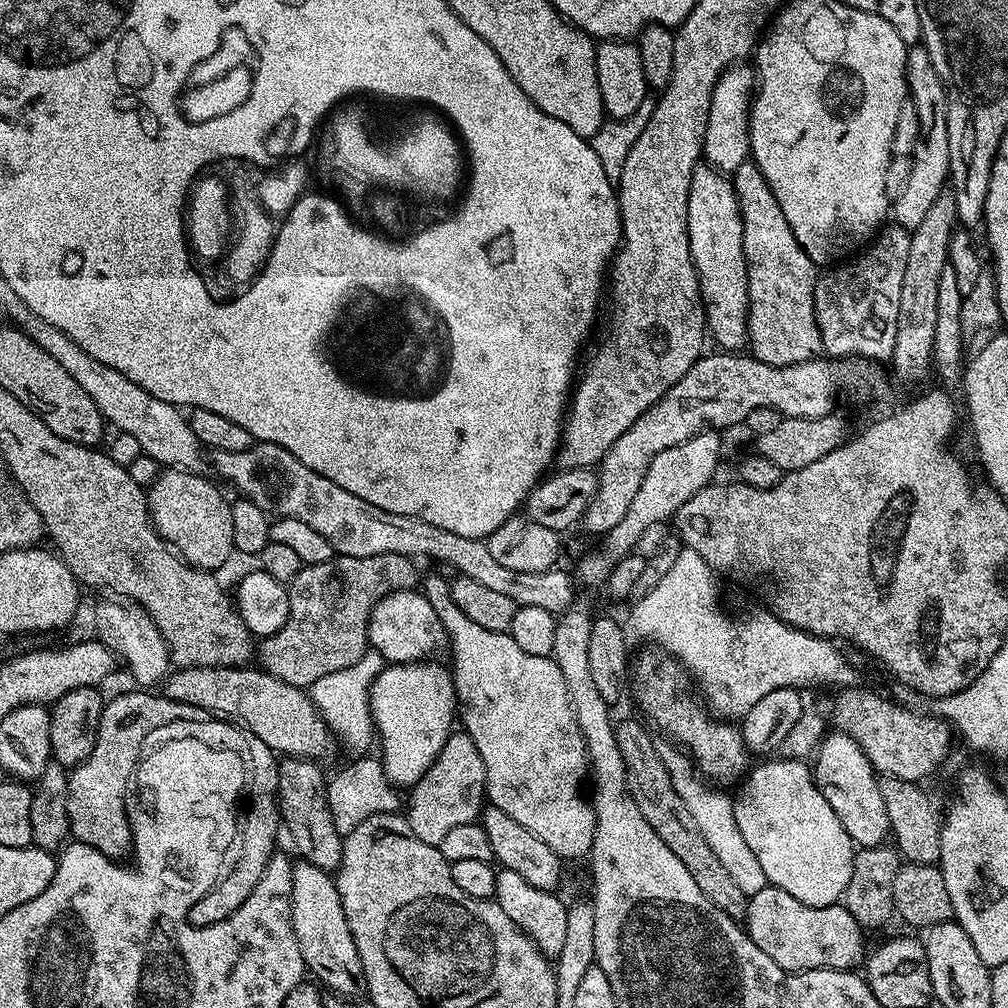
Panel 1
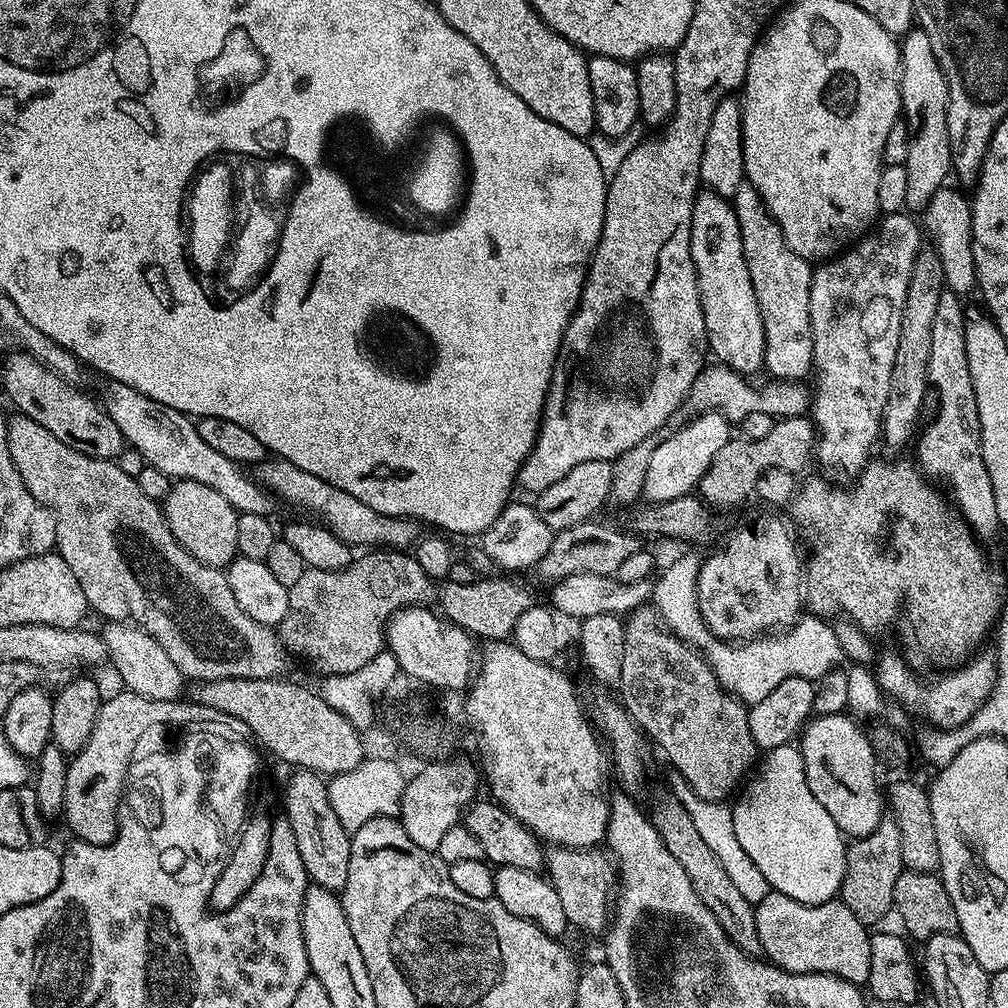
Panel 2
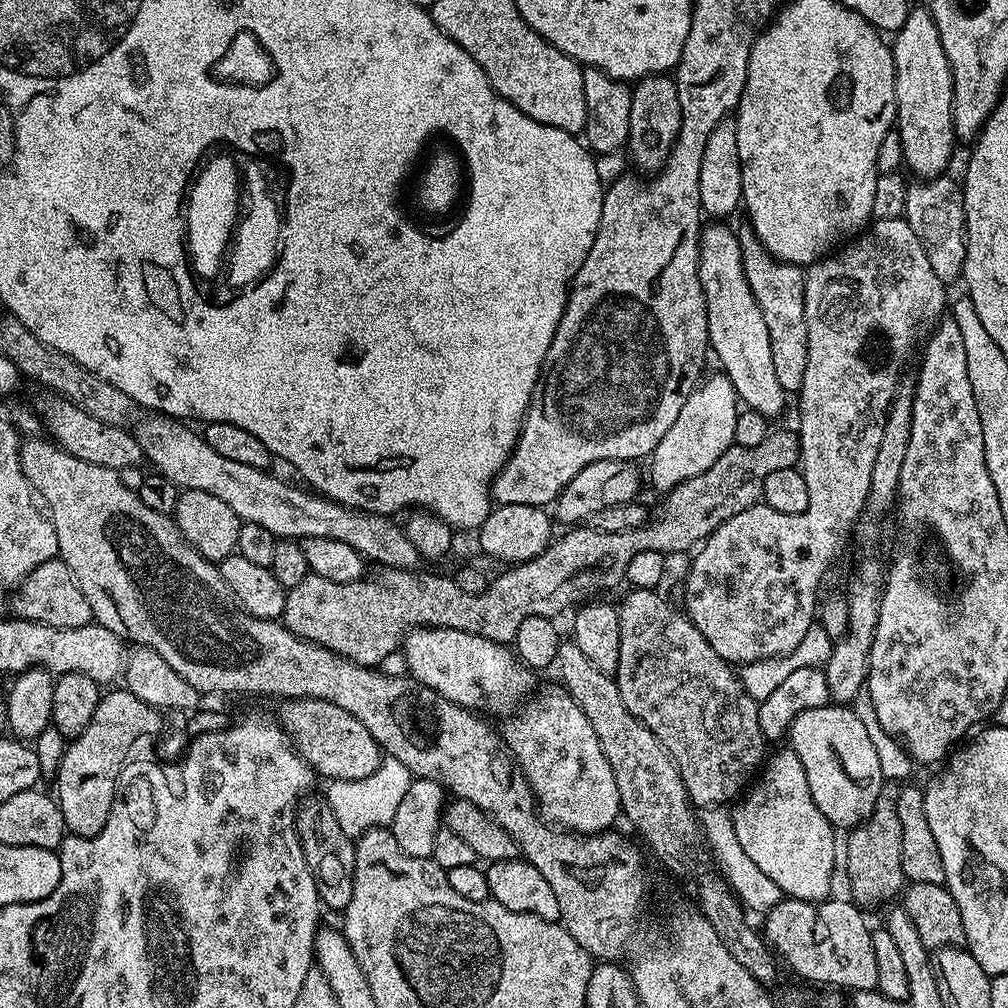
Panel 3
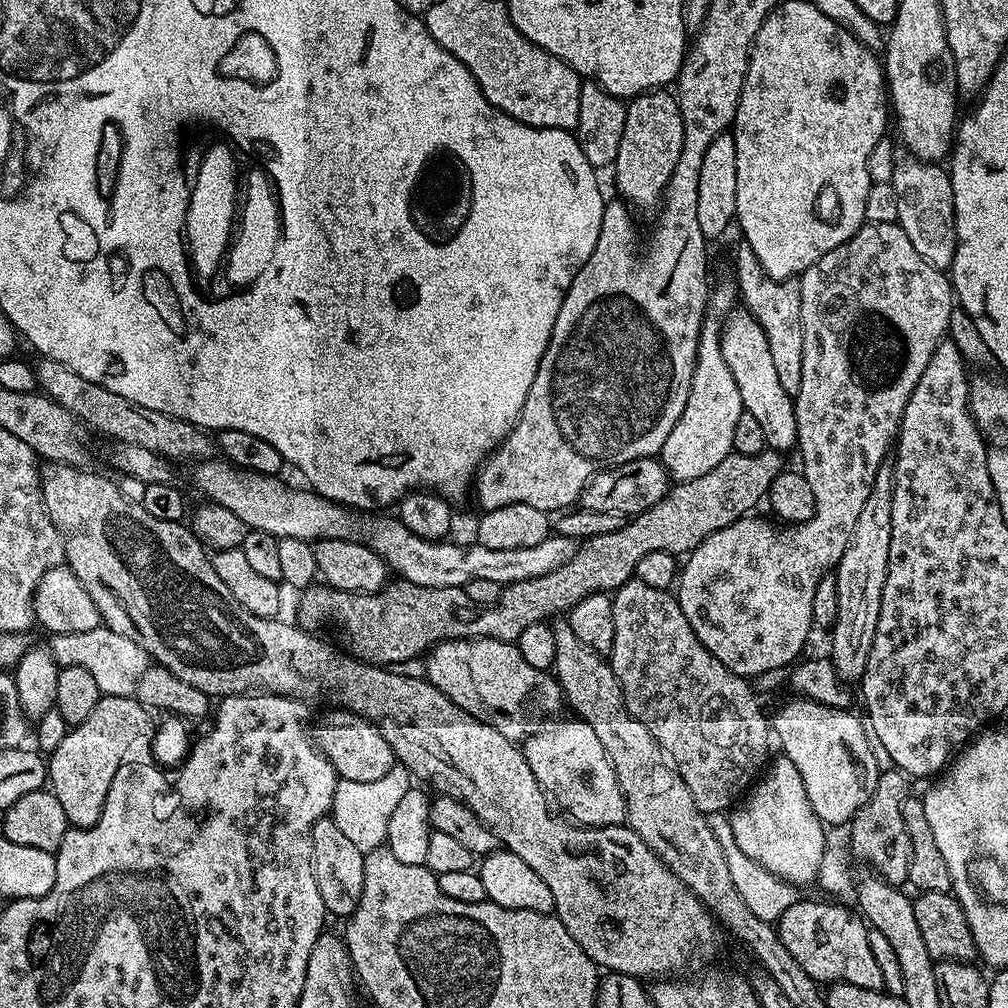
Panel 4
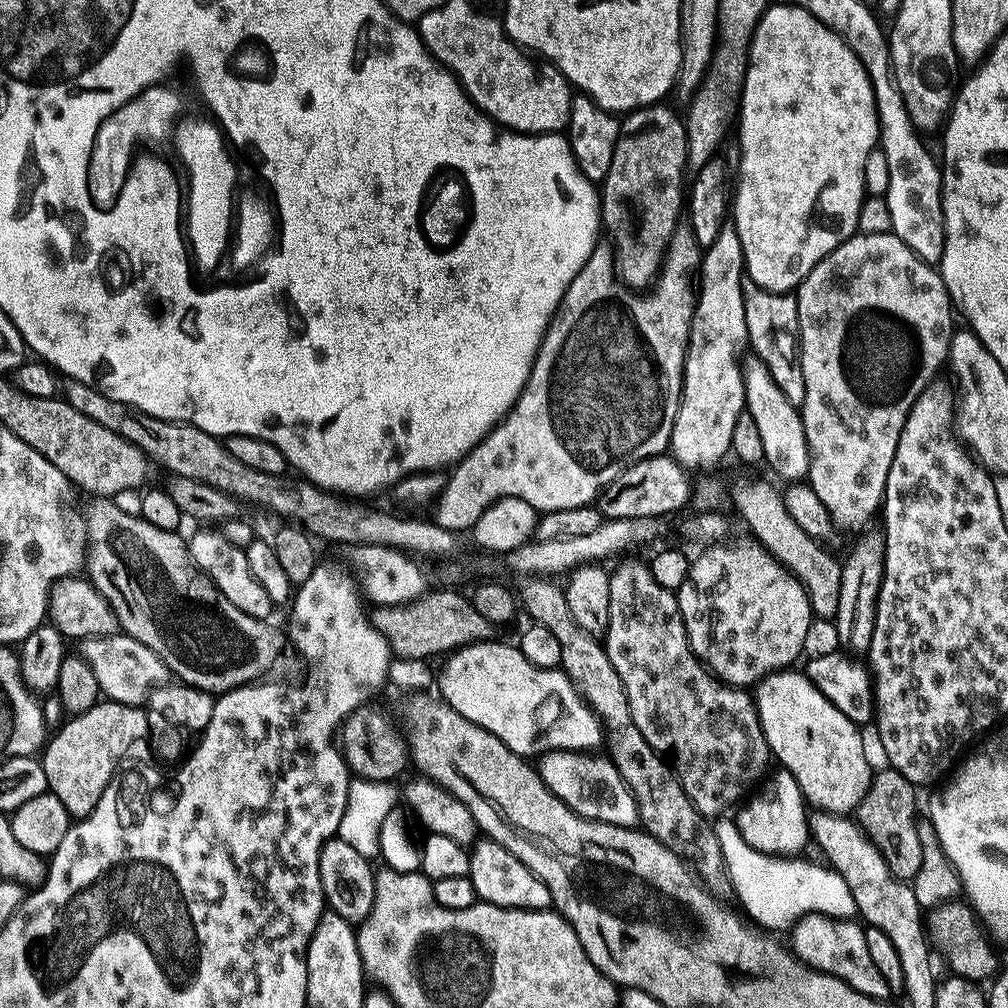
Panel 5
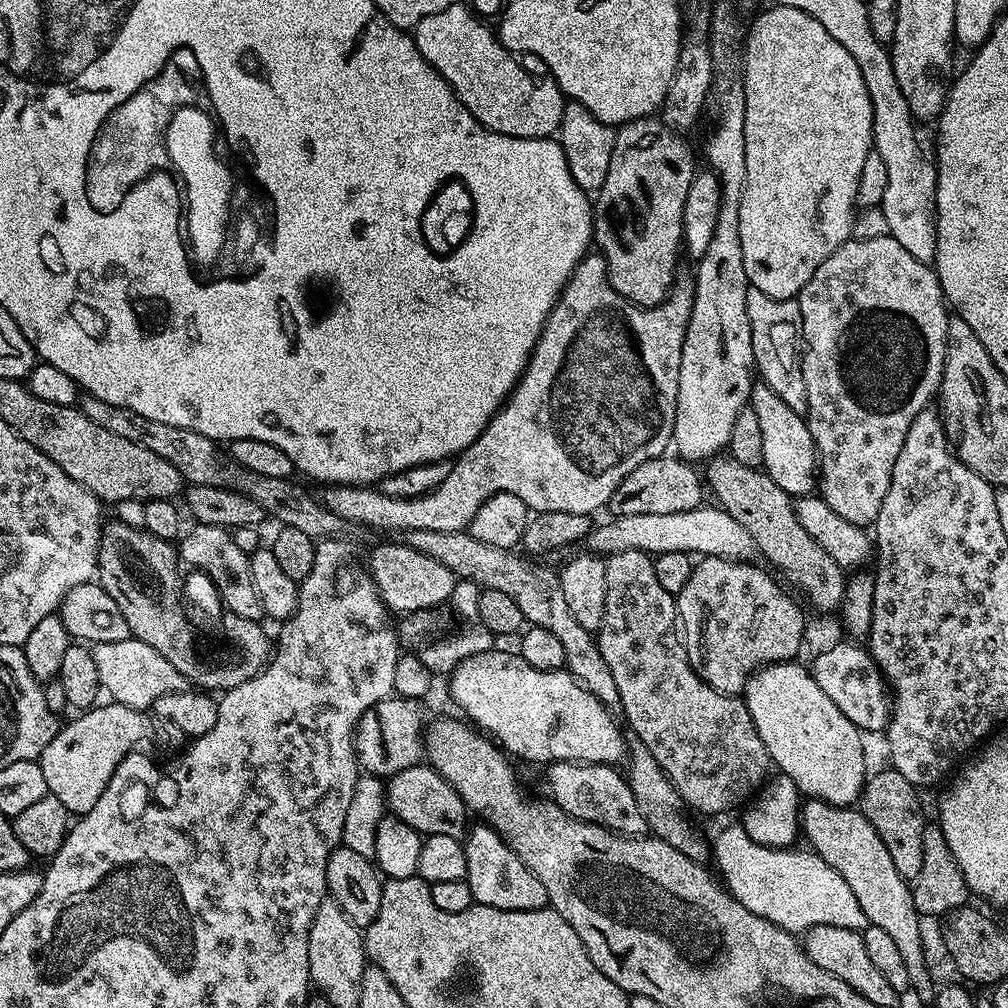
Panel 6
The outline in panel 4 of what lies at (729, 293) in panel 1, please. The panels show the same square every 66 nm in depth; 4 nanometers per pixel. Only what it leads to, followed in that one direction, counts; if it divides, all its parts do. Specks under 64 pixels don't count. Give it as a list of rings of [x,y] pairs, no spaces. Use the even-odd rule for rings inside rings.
[[[743,306],[733,307],[724,317],[722,338],[722,358],[726,358],[726,366],[730,366],[730,374],[734,374],[734,382],[738,382],[738,394],[742,394],[744,410],[754,414],[755,420],[762,426],[766,434],[768,448],[784,454],[787,448],[796,448],[796,406],[794,397],[782,390],[782,382],[778,382],[778,373],[774,367],[774,357],[770,354],[770,346],[766,342],[766,334],[762,326]]]

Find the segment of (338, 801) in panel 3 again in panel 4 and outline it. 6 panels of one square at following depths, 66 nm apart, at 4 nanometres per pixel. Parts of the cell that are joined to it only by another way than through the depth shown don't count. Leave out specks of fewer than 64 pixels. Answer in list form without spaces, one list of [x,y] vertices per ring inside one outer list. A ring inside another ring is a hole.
[[[394,766],[390,774],[377,778],[374,782],[337,779],[330,818],[338,826],[338,830],[342,830],[342,834],[346,834],[346,838],[350,838],[354,846],[358,846],[360,852],[367,854],[387,841],[390,818],[408,787],[410,773],[403,766]]]

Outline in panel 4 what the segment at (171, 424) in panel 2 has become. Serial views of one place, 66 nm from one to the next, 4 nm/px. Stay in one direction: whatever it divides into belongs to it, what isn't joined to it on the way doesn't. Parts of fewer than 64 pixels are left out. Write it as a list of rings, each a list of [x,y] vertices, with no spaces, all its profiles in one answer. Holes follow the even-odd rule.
[[[209,458],[197,463],[192,480],[209,501],[226,506],[247,528],[266,530],[266,534],[277,538],[317,540],[349,540],[358,542],[374,554],[378,554],[401,581],[418,586],[435,588],[463,588],[474,580],[498,582],[502,586],[514,582],[526,582],[542,574],[558,570],[577,550],[575,539],[550,534],[538,546],[522,546],[518,550],[490,550],[478,542],[472,544],[447,544],[444,540],[427,540],[411,532],[400,520],[388,514],[357,514],[353,509],[336,504],[317,492],[300,488],[287,488],[283,479],[263,476],[257,472],[246,472],[229,464],[223,458]]]

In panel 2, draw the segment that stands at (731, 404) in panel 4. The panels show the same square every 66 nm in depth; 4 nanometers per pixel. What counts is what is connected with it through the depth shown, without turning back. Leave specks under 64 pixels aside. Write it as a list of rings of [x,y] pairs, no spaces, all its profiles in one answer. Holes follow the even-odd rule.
[[[701,412],[689,420],[692,421],[670,433],[664,441],[661,439],[650,454],[644,483],[645,501],[658,504],[695,493],[700,479],[710,470],[710,462],[714,462],[714,454],[730,439],[730,421],[721,412]]]

